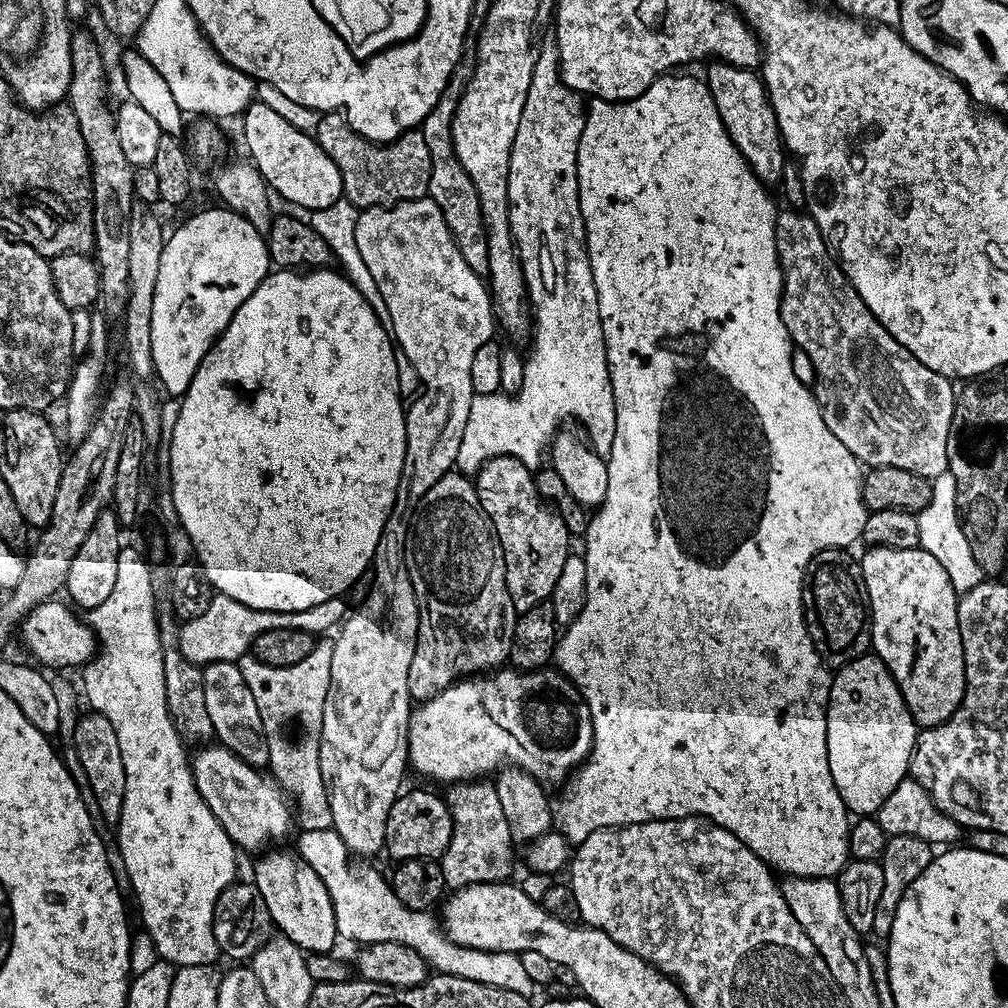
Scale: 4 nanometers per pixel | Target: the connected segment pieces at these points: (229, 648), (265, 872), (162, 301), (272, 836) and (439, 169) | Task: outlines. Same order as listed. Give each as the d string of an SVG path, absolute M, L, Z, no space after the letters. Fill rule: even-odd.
M216 592L212 595L210 605L198 618L187 620L179 627L179 649L186 660L201 668L220 661L236 662L247 653L253 638L260 633L274 629L298 629L320 636L330 629L333 631L345 619L347 612L348 604L343 597L327 599L310 610L278 612L254 610L228 595Z
M267 851L261 855L257 860L258 864L254 868L254 877L252 883L255 885L259 894L265 899L266 908L270 911L271 920L275 929L284 935L299 948L307 953L331 953L335 942L338 942L339 936L337 934L337 922L334 918L333 903L330 902L329 891L326 890L325 883L314 872L314 868L310 867L301 857L289 852L272 852Z
M223 206L208 208L197 216L180 224L165 239L158 262L157 285L153 292L153 317L150 318L150 350L155 379L164 383L164 388L175 398L183 397L190 386L198 366L207 356L220 334L234 318L234 314L254 294L270 271L268 246L265 237L246 218Z
M204 746L190 760L198 794L210 806L214 818L226 830L237 849L260 854L271 840L280 840L294 828L294 812L283 788L259 768L251 768L242 758L223 746ZM289 808L289 809L288 809Z
M468 58L461 59L449 78L448 84L442 90L442 94L438 98L438 102L430 110L430 114L426 114L422 131L426 138L426 146L431 152L431 178L428 187L429 197L442 210L443 217L446 219L447 228L450 230L455 239L456 245L462 253L462 258L466 259L466 264L471 266L481 278L487 277L489 270L489 250L484 240L483 220L481 218L481 210L478 206L478 194L470 181L469 175L466 174L458 162L456 151L452 142L452 123L454 122L454 114L458 110L458 102L460 95L464 92L464 85L472 76L473 61ZM456 199L460 200L464 207L460 212L456 212ZM475 256L480 256L480 262L475 260Z

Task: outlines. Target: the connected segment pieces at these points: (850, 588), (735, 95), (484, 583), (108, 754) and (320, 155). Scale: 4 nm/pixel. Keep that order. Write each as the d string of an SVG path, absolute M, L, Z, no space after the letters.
M842 548L822 550L804 574L804 621L818 654L829 666L848 664L865 655L872 646L872 621L868 610L866 582L862 578L859 559L850 553Z
M712 62L708 66L706 83L728 137L762 183L766 186L779 185L786 163L786 149L763 79L750 68L739 68L723 62Z
M456 470L450 471L442 478L438 478L438 482L434 482L434 486L430 486L430 490L426 490L426 494L420 497L418 507L410 520L410 537L404 545L404 557L410 574L410 582L414 586L416 601L420 607L420 633L416 639L414 662L410 662L410 674L408 675L409 697L413 701L423 702L429 700L431 696L436 696L442 689L455 684L461 678L499 669L512 655L512 639L514 638L514 626L518 613L514 602L510 598L510 590L506 590L506 566L504 565L504 551L500 545L500 539L492 529L492 523L488 521L488 515L484 513L478 502L475 483L467 475Z
M89 711L87 715L72 728L72 744L76 747L76 760L84 771L83 783L86 788L88 783L87 791L90 793L95 815L101 821L104 819L109 826L115 826L120 822L122 798L126 794L126 766L122 766L122 749L118 747L118 734L114 734L110 718L94 711Z
M259 102L249 104L242 114L244 120L244 144L248 147L251 163L262 174L269 189L284 200L300 208L315 210L325 208L342 199L344 187L342 174L326 150L316 141L315 135L298 130L286 122L286 118L274 114L270 106Z

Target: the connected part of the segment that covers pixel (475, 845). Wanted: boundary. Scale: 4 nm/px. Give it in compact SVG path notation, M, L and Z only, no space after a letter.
M484 778L466 780L447 789L446 803L452 815L452 837L438 863L449 889L475 884L499 884L512 872L514 841L498 799L495 783Z

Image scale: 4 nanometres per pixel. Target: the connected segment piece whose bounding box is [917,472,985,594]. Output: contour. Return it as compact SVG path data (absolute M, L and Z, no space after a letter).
M949 472L935 477L931 481L932 497L930 502L917 515L918 530L921 532L919 547L926 549L938 562L942 562L942 570L946 570L946 578L950 578L950 586L958 594L974 590L980 581L985 579L984 571L974 562L974 554L970 550L970 542L964 533L964 525L960 512L956 509L956 483Z

